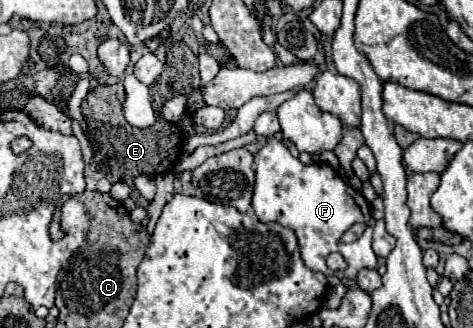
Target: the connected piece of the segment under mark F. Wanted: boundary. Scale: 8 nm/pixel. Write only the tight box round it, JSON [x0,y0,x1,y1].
[252,138,376,278]

